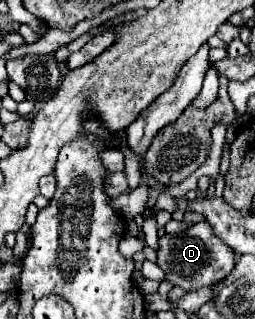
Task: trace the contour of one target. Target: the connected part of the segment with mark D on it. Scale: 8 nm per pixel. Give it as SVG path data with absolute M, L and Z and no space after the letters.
M205 222L193 224L181 234L165 234L159 238L159 244L161 248L157 252L157 264L165 270L169 282L185 288L187 292L199 290L203 286L213 286L235 268L233 248L229 248L219 236L215 236L213 228L209 228L209 224Z

